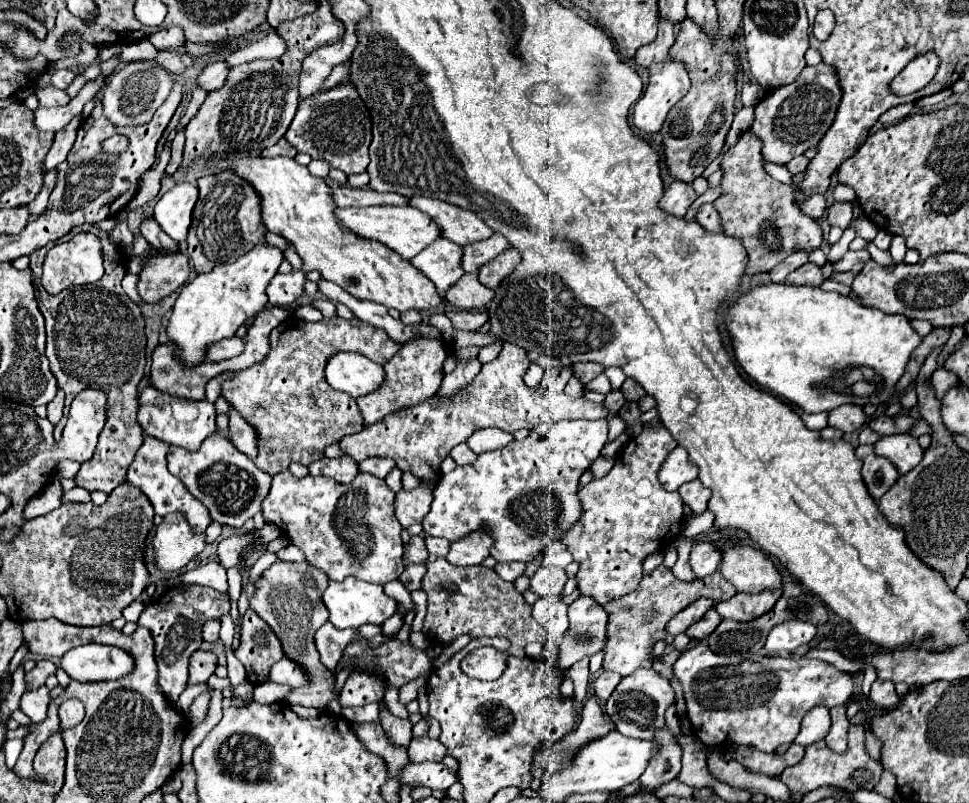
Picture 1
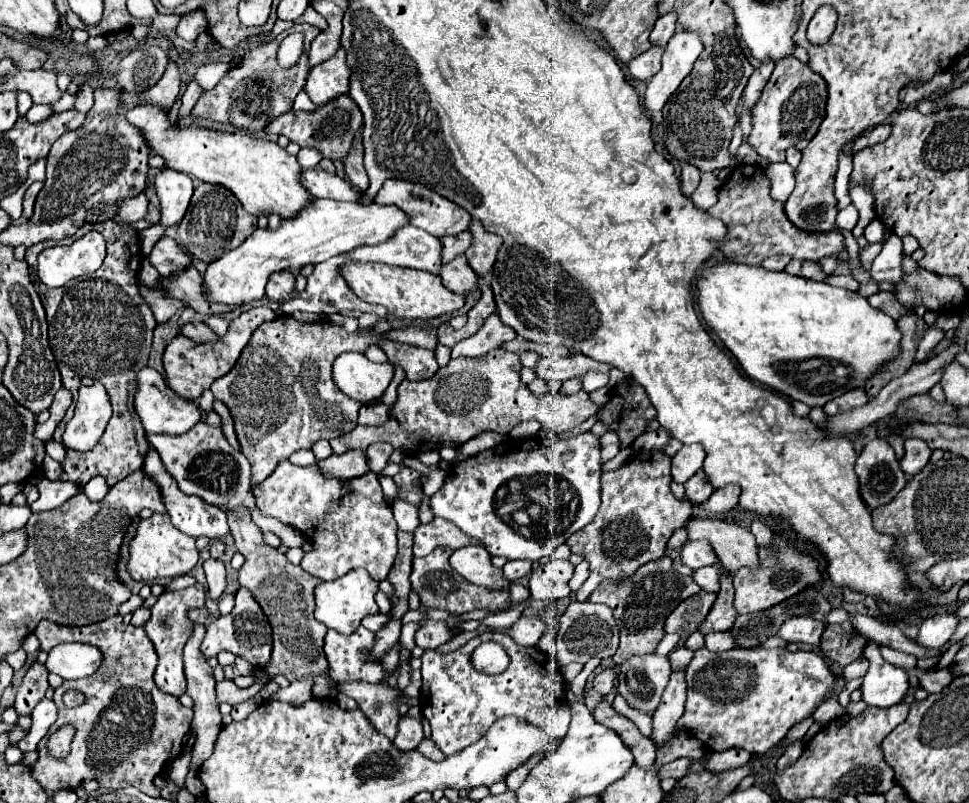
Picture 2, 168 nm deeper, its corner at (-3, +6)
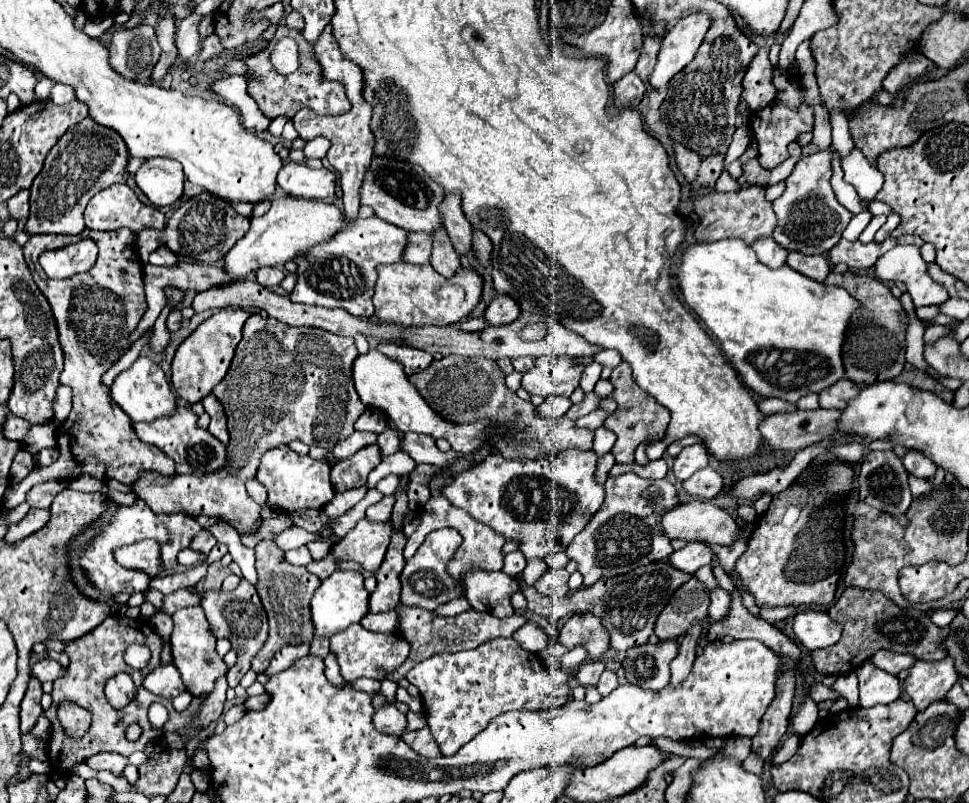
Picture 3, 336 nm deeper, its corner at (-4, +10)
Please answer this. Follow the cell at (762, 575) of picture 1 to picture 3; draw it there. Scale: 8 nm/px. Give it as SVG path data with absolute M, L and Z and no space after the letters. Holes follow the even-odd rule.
M701 500L679 504L679 508L663 516L661 524L669 538L681 538L687 542L701 540L707 544L731 546L741 536L741 526L733 516L715 504Z

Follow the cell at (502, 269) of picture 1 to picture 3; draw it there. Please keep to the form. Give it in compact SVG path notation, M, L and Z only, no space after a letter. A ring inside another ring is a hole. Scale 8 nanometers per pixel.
M447 194L441 206L441 214L443 214L443 226L453 242L453 248L459 254L467 256L473 250L473 226L463 214L461 198L457 194Z

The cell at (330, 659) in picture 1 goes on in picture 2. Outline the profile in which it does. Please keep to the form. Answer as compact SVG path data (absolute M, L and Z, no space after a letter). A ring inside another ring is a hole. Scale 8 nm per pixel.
M360 626L354 634L344 636L328 630L324 654L328 660L328 674L334 682L370 682L382 684L388 674L380 660L370 656L374 646L374 632Z

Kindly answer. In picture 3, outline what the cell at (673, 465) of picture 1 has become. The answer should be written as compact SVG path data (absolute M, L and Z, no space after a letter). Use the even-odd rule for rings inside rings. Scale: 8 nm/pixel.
M693 444L679 452L679 456L675 458L675 464L673 464L673 472L679 480L687 480L691 474L695 474L697 470L701 470L707 464L709 464L709 456L707 456L705 446Z

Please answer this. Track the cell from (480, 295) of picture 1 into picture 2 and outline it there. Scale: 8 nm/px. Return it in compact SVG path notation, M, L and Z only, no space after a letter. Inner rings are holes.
M458 254L458 258L454 258L454 262L448 262L448 264L442 264L442 284L456 292L456 294L466 294L466 292L472 292L478 288L478 280L476 280L476 274L474 270L468 266L464 254Z

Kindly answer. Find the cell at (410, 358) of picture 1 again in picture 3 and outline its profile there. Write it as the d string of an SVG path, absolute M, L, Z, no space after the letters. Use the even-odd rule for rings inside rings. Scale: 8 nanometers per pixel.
M379 342L377 350L381 350L389 358L401 362L405 366L407 376L425 370L433 362L433 356L429 352L413 348L413 346L397 346L395 342Z

